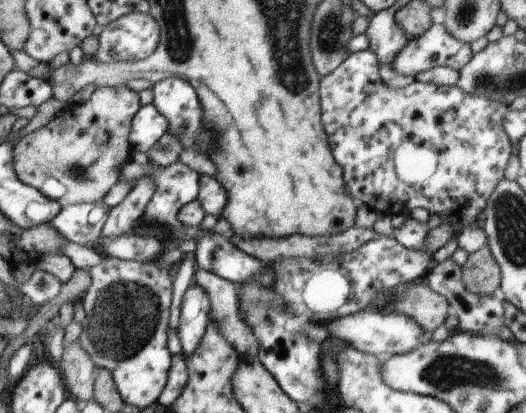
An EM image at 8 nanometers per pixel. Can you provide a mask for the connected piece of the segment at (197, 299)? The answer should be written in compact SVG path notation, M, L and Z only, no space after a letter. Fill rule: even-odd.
M194 282L182 299L178 338L182 344L184 358L193 355L206 332L211 309L208 293Z

